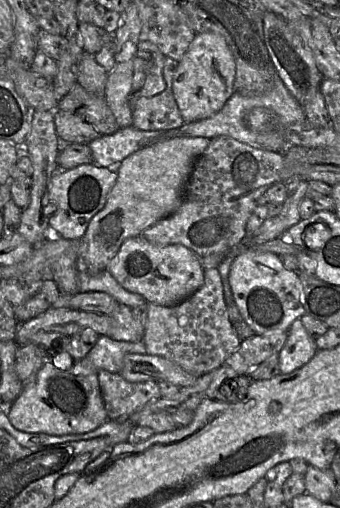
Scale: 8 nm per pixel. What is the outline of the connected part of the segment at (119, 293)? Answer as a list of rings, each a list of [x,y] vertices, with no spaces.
[[[80,270],[78,282],[79,293],[103,292],[114,297],[120,304],[131,308],[146,302],[143,296],[130,292],[120,285],[108,270],[94,275],[89,274],[86,270]]]

